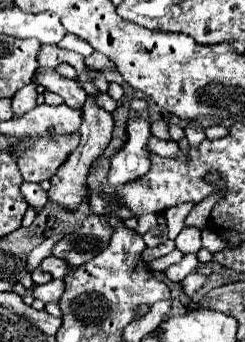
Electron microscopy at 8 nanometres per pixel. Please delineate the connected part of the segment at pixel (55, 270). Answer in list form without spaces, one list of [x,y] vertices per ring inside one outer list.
[[[48,257],[48,259],[44,259],[42,263],[40,263],[40,267],[44,269],[44,271],[48,271],[54,279],[60,279],[60,281],[64,281],[64,277],[66,275],[70,275],[70,265],[66,265],[62,259],[58,259],[58,257]]]

